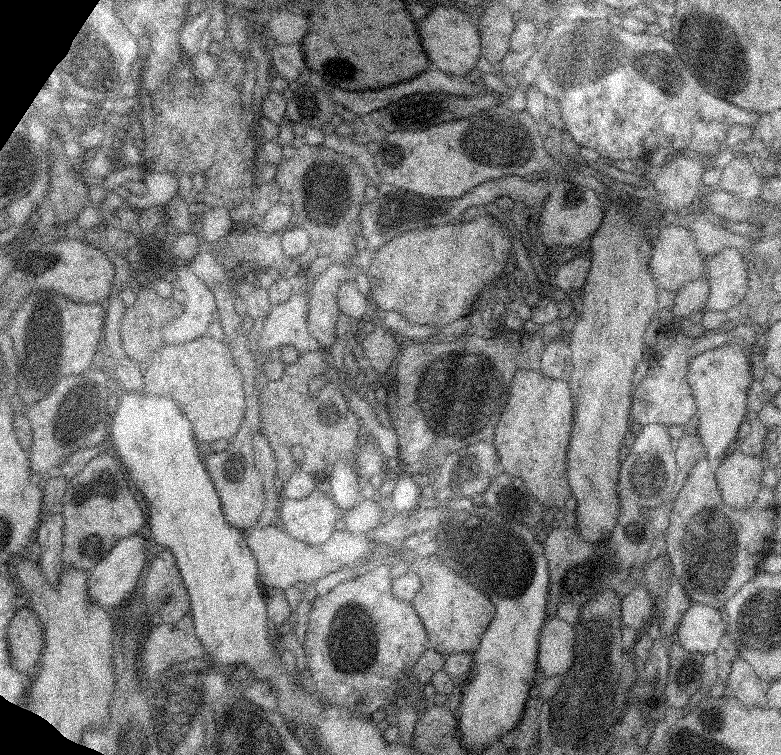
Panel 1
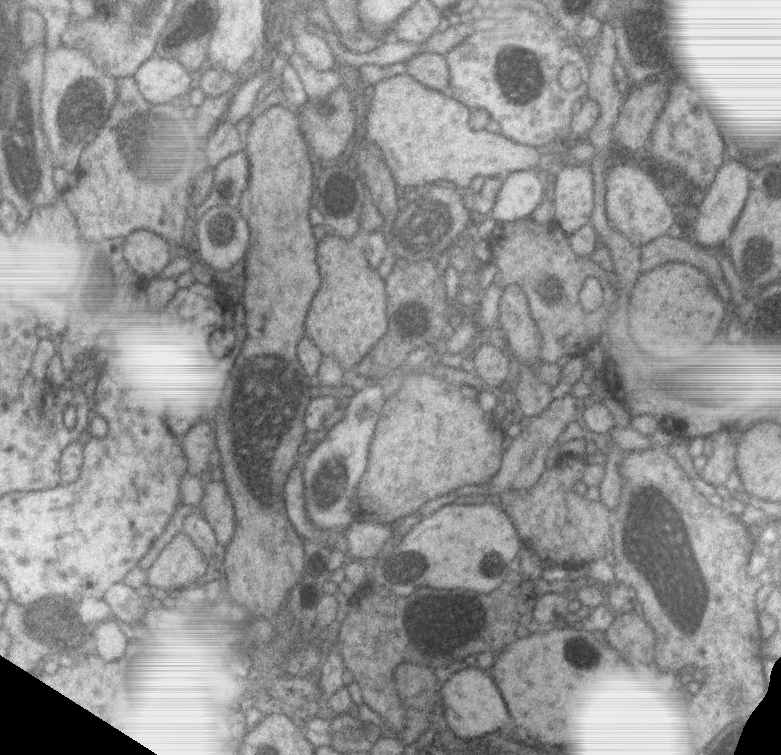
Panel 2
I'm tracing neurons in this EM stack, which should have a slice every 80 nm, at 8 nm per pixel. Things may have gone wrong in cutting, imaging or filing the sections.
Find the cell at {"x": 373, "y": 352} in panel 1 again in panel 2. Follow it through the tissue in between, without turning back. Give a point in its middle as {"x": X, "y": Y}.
{"x": 492, "y": 362}

